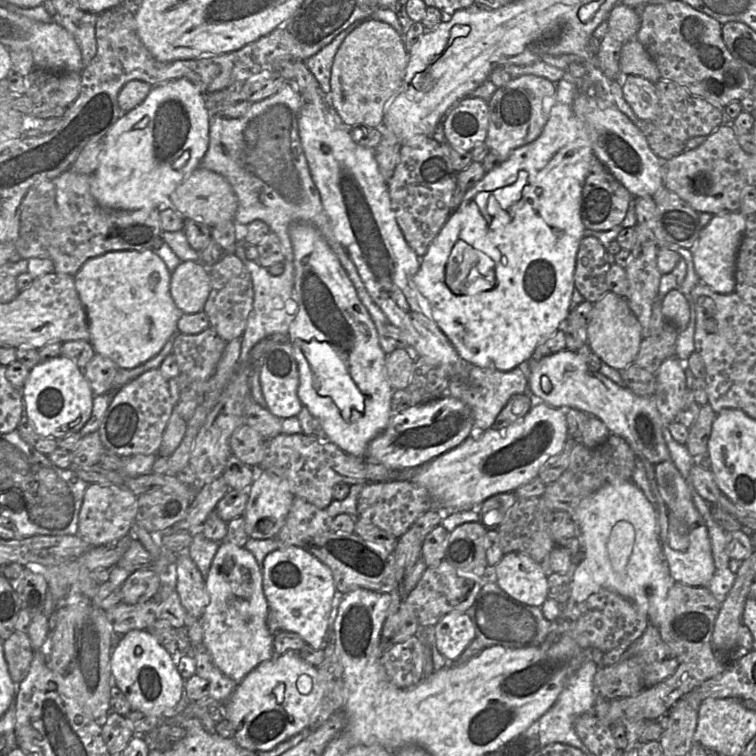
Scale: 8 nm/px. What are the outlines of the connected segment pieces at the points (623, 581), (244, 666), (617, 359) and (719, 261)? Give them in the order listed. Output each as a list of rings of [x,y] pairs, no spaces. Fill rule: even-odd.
[[[631,480],[606,484],[585,497],[577,508],[578,536],[585,557],[577,565],[571,579],[571,599],[584,601],[601,589],[609,589],[633,601],[645,610],[650,625],[658,628],[666,619],[666,598],[675,583],[658,536],[658,511],[643,491]],[[621,520],[632,524],[635,540],[625,574],[616,573],[607,552],[613,526]]]
[[[221,541],[205,583],[209,603],[200,618],[203,644],[217,668],[240,683],[260,663],[274,655],[274,635],[267,623],[268,601],[263,591],[262,571],[250,551]]]
[[[608,291],[593,303],[590,320],[586,326],[587,344],[602,362],[621,370],[633,363],[642,341],[642,326],[630,309],[626,298]]]
[[[738,211],[714,215],[701,229],[698,241],[691,250],[694,269],[700,282],[714,292],[730,294],[735,291],[735,269],[738,249],[746,229],[746,218]]]

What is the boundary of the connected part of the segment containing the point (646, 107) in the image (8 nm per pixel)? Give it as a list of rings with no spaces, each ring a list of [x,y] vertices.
[[[635,75],[623,76],[621,83],[623,97],[635,115],[641,120],[654,122],[659,109],[655,84]]]

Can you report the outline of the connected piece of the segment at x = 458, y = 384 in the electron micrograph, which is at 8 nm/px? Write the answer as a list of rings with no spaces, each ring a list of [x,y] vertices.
[[[467,366],[464,372],[449,378],[446,395],[464,402],[471,410],[474,427],[483,431],[490,429],[509,399],[517,394],[528,391],[528,377],[519,367],[510,371]]]

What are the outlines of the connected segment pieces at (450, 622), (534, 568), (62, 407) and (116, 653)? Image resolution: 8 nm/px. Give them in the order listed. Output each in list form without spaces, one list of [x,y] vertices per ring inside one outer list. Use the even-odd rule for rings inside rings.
[[[450,612],[434,626],[435,643],[448,662],[456,662],[476,638],[475,628],[466,612]]]
[[[522,552],[503,554],[493,569],[493,579],[522,604],[542,607],[548,599],[547,575],[537,562]]]
[[[65,356],[55,357],[33,367],[21,390],[24,414],[35,431],[47,438],[62,439],[78,433],[91,417],[93,392],[83,369]]]
[[[135,629],[124,634],[112,653],[111,672],[116,685],[127,697],[131,710],[159,718],[177,714],[175,707],[183,696],[185,680],[172,656],[148,631]]]

